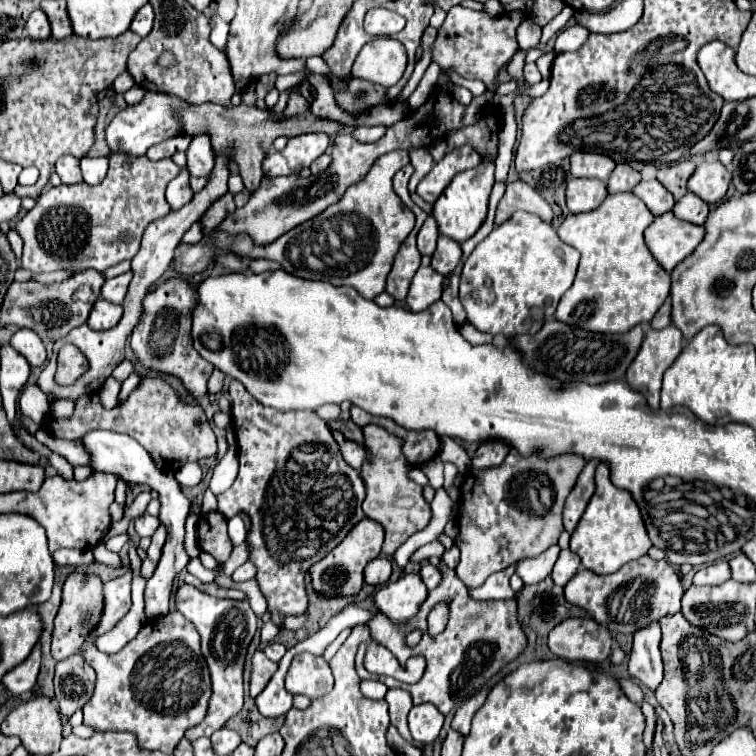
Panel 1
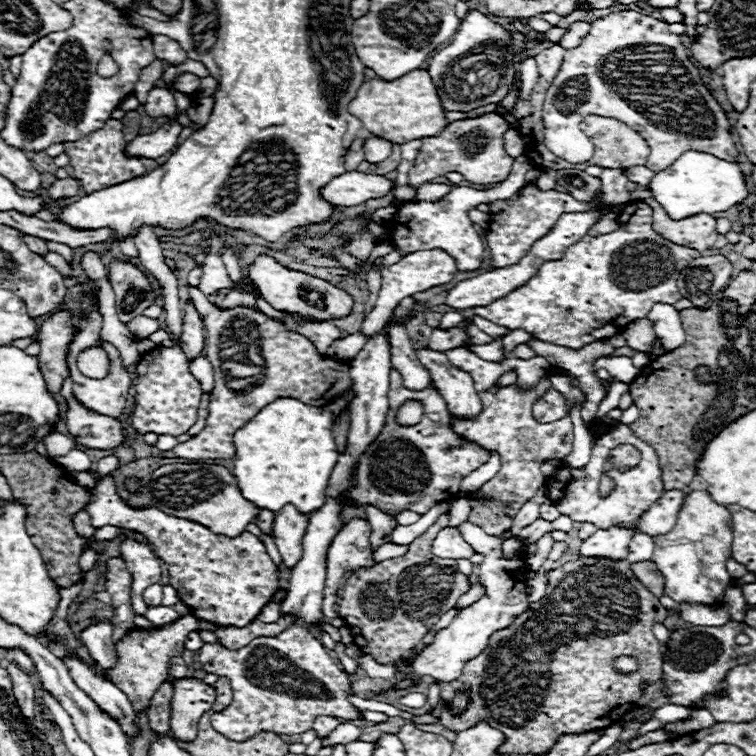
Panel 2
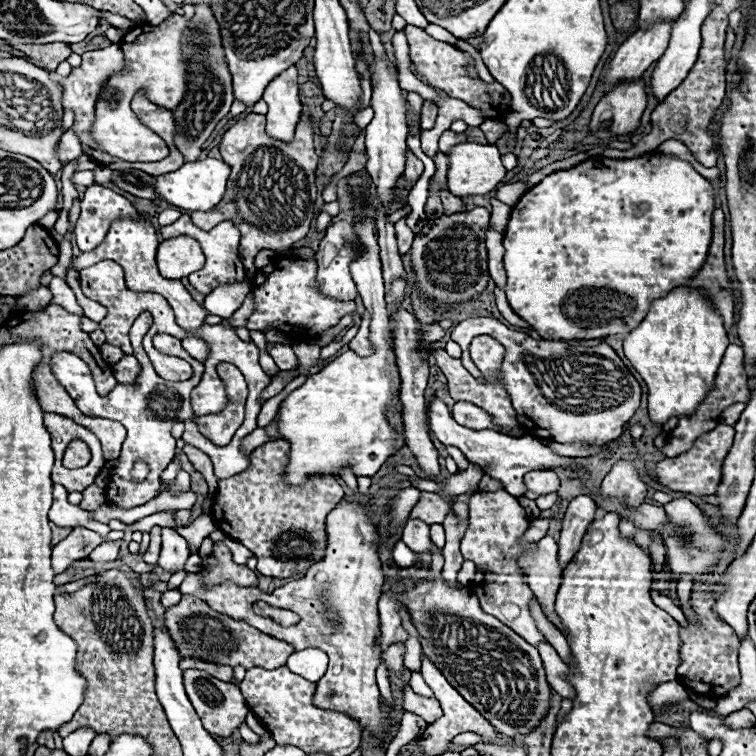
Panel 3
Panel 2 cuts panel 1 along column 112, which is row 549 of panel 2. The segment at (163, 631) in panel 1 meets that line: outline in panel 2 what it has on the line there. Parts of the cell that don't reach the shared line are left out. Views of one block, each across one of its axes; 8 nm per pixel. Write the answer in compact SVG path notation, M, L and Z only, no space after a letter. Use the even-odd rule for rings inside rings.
M692 490L686 494L684 504L680 508L680 514L676 518L676 526L662 536L654 538L654 554L652 562L656 564L658 572L666 580L664 594L670 596L676 602L694 602L694 604L706 604L706 606L722 606L724 592L728 584L732 582L732 576L726 570L726 562L730 560L730 548L732 548L732 520L730 512L716 504L708 492Z

